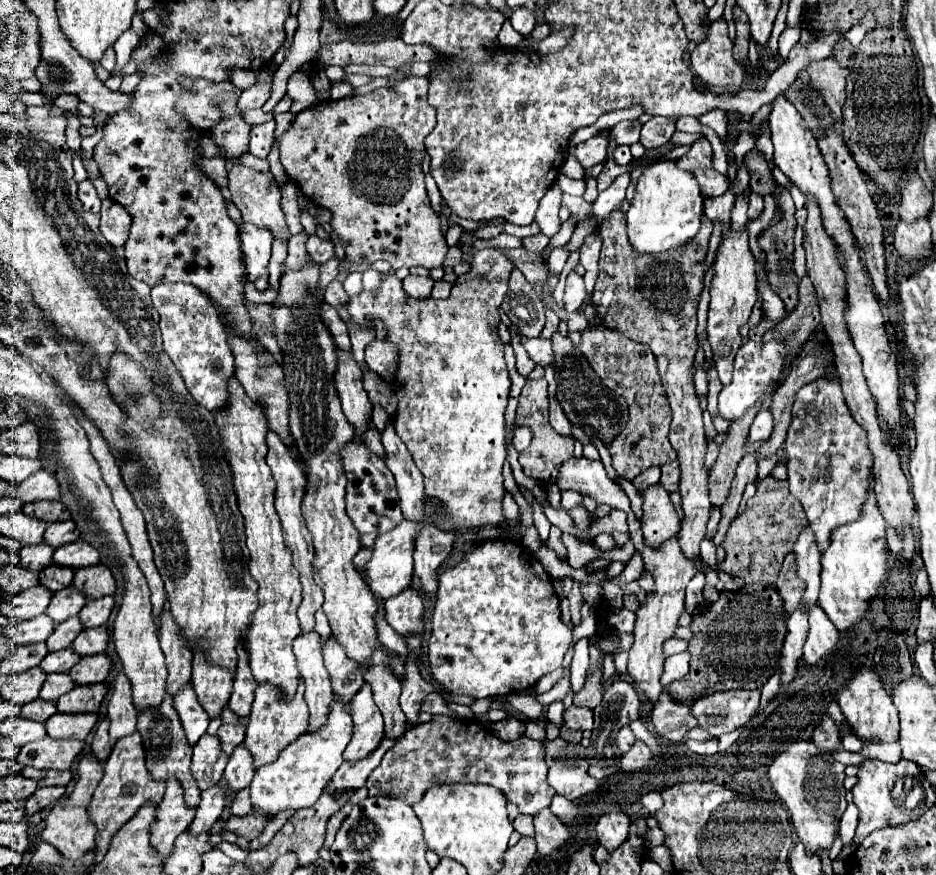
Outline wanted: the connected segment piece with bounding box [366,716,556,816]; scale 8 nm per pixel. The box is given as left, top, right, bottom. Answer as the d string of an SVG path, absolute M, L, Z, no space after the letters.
M434 716L422 726L414 726L388 750L382 764L370 774L366 788L368 796L400 798L408 806L422 800L428 788L438 784L488 784L498 788L508 802L516 804L520 814L536 816L542 808L550 806L556 794L546 780L544 742L530 740L526 736L514 742L502 742L486 726L480 726L474 718L446 718Z

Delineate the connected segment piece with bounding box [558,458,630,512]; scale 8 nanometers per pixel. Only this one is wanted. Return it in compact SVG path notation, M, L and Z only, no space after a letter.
M570 458L560 468L558 488L576 490L580 494L590 496L598 504L608 504L608 506L624 510L624 512L630 502L628 496L624 494L624 490L608 478L602 462L592 462L588 458L582 458L582 460Z

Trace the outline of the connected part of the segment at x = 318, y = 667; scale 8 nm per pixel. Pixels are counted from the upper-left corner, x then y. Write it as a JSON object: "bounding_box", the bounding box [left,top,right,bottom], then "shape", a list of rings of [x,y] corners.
{"bounding_box":[294,632,332,732],"shape":[[[316,632],[300,634],[294,640],[296,666],[300,670],[300,678],[304,680],[306,704],[310,708],[308,728],[306,732],[320,730],[328,720],[328,706],[332,702],[332,686],[328,672],[324,670],[320,638]]]}

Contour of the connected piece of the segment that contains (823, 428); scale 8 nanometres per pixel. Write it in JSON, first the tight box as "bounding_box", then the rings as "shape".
{"bounding_box":[784,358,874,554],"shape":[[[830,358],[826,360],[826,372],[798,390],[792,408],[792,424],[784,442],[788,454],[790,492],[802,502],[820,554],[824,554],[830,546],[832,530],[862,516],[866,480],[872,474],[874,462],[866,430],[854,420],[844,400],[840,382],[830,378],[834,370],[836,364]]]}

